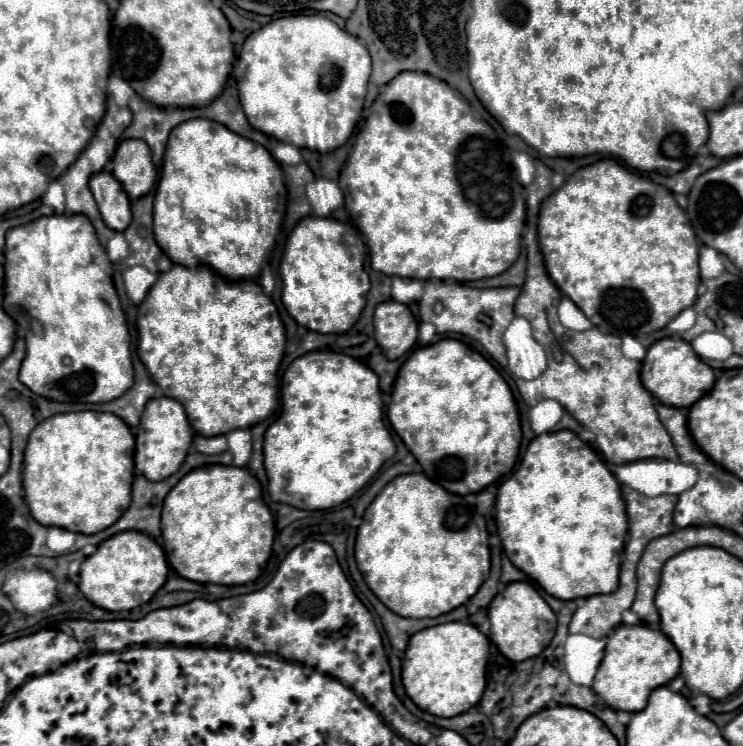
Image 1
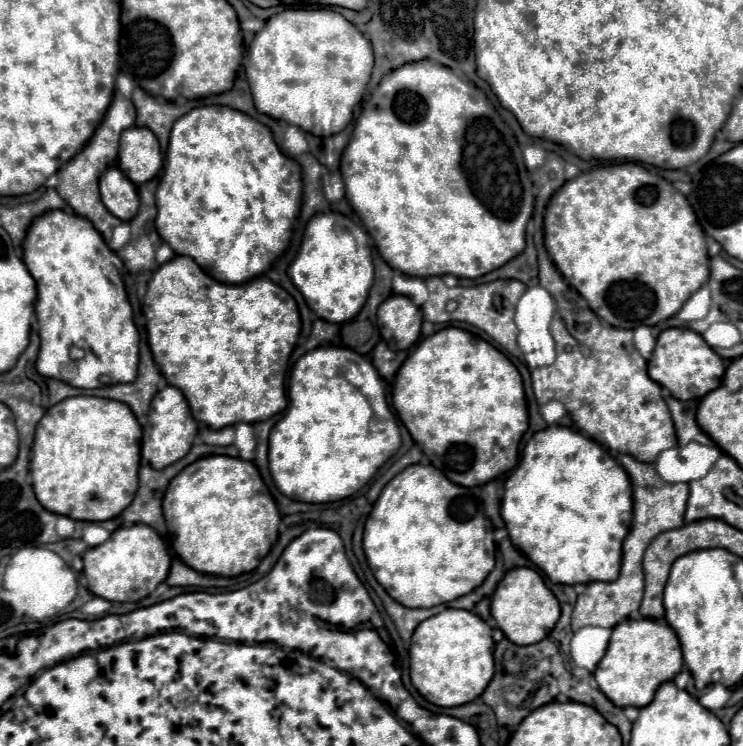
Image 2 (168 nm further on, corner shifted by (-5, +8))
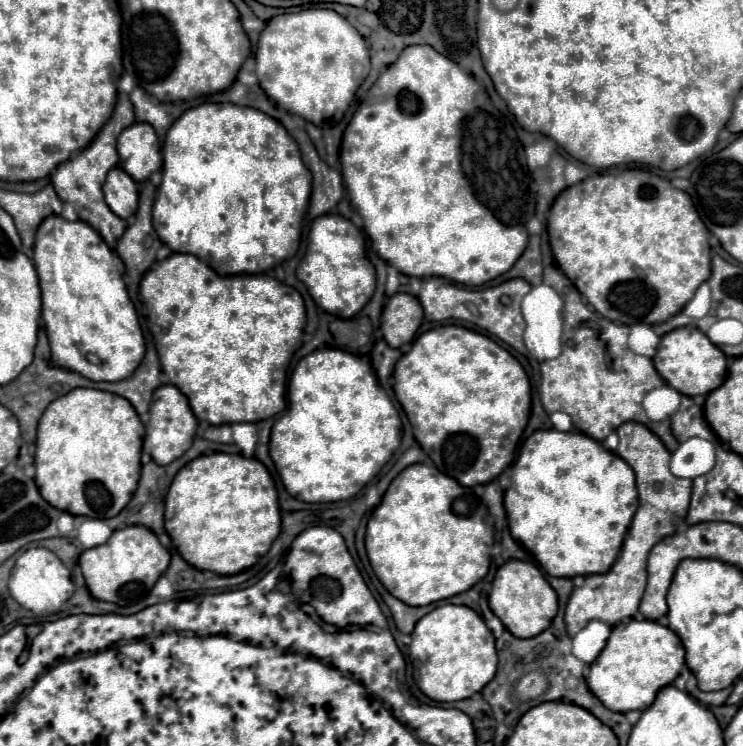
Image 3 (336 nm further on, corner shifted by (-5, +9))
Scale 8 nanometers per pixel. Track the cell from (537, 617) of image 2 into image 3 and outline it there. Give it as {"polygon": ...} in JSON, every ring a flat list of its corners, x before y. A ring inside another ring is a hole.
{"polygon":[[508,560,494,576,490,592,490,608,502,624,518,638,532,638,544,632,558,612,558,598,540,568,524,560]]}

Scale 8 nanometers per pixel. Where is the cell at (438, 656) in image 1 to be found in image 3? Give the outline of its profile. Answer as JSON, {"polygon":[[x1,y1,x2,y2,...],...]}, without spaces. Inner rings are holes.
{"polygon":[[444,604,428,612,412,632,410,660,418,688,436,702,456,702,480,692,496,674,494,636,468,606]]}

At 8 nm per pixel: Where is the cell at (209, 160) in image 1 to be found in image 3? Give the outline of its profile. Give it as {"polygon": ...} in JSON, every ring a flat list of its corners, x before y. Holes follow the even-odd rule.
{"polygon":[[208,102,186,110,166,134,162,184,152,222,172,252,194,254,218,274,264,274,296,254,310,192,312,174,302,162,296,140,278,120,250,106]]}

